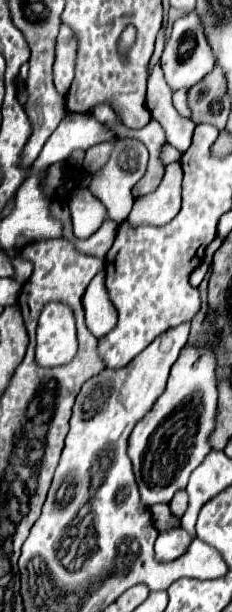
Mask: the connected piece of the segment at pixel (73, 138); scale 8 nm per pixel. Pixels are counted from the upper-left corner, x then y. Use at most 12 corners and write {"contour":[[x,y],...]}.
{"contour":[[67,114],[29,178],[75,150],[86,152],[114,133],[91,114]]}

